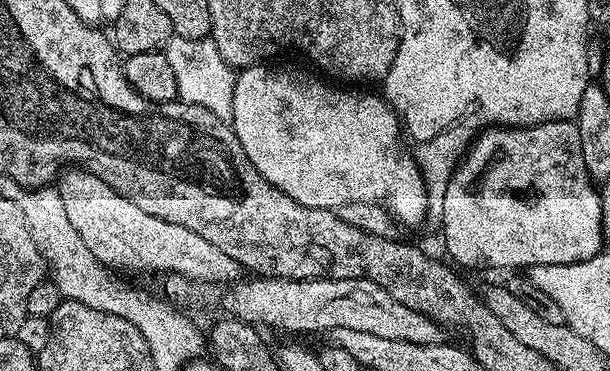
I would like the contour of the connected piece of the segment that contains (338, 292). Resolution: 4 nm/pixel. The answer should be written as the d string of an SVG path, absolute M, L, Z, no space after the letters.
M277 277L240 280L232 284L230 316L238 317L256 327L268 325L271 329L284 329L287 333L323 333L329 335L335 329L349 331L369 331L369 335L381 335L381 339L397 339L405 343L421 343L422 345L441 345L445 341L445 330L433 319L421 315L421 311L413 311L413 307L405 307L405 303L397 303L389 291L377 287L367 277L357 279L324 279L322 281L280 281Z

